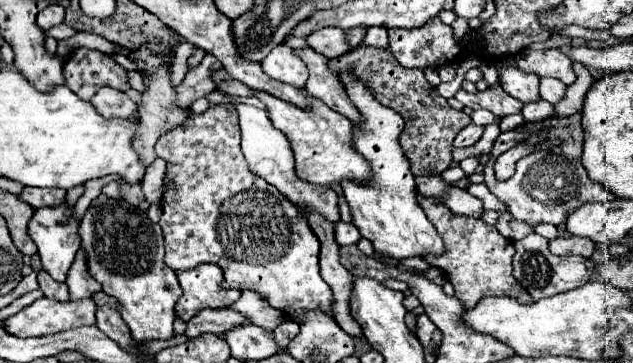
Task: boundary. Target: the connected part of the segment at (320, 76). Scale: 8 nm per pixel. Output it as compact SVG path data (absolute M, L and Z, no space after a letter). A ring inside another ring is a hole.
M309 47L293 49L293 51L305 61L305 65L311 71L311 85L305 85L305 91L319 97L321 101L325 101L331 109L345 115L351 123L359 125L363 119L361 119L359 111L353 107L353 103L349 101L343 85L339 83L339 77L329 71L329 59L315 53Z

